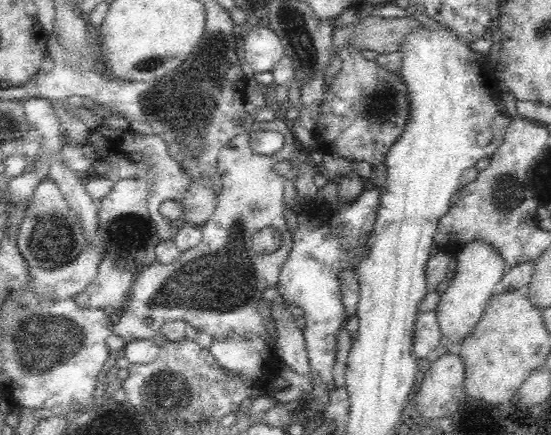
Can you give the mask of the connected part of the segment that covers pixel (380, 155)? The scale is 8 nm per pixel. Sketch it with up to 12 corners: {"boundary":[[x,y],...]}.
{"boundary":[[339,49],[313,139],[373,167],[387,153],[411,115],[399,73]]}

